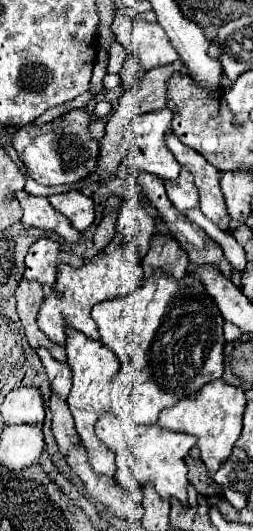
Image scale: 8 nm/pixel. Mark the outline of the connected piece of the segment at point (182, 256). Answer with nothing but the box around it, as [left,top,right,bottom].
[143,231,189,277]

